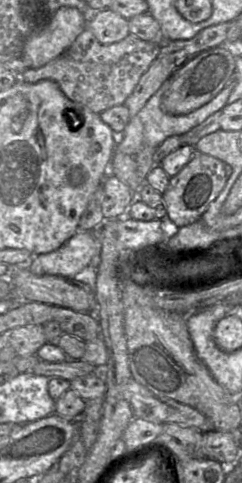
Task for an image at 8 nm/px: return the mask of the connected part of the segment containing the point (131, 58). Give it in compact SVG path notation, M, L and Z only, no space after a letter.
M86 26L63 54L42 67L26 69L19 75L19 80L26 83L52 80L71 101L82 104L94 113L101 113L124 104L160 50L160 44L144 41L132 34L119 42L102 44Z

